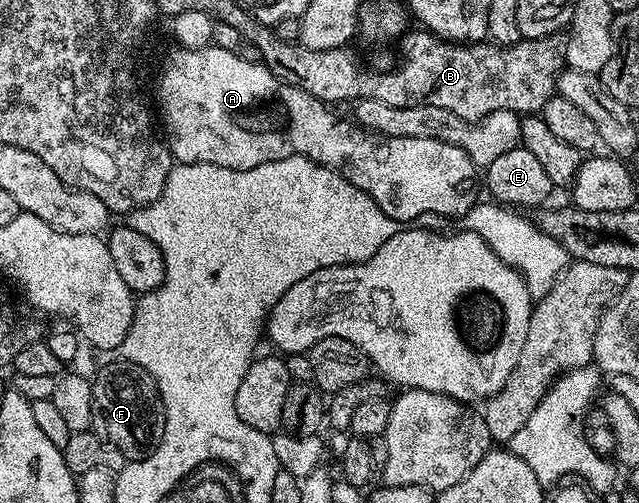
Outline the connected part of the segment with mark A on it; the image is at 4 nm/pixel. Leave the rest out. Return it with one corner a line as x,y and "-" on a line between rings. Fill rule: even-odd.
212,45
190,51
173,49
157,79
157,107
164,138
177,163
210,163
246,171
283,157
306,155
324,167
340,169
347,182
363,189
363,193
371,196
375,205
379,205
379,209
399,225
412,224
420,220
417,219
420,215
460,217
469,212
479,199
479,171
463,149
438,139
379,135
354,125
348,118
336,119
329,112
332,110
321,100
311,97
311,93
284,82
263,62
243,61
236,51

